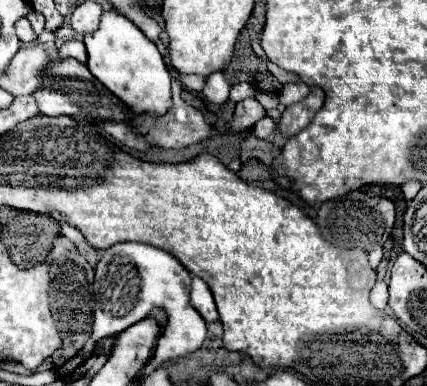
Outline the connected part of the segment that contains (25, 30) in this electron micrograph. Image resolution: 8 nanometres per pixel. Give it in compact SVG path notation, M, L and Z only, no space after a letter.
M21 18L21 22L17 22L17 36L19 36L19 40L25 42L25 44L31 44L31 42L35 42L35 40L39 38L39 36L35 34L35 30L31 28L31 24L29 24L27 18Z

